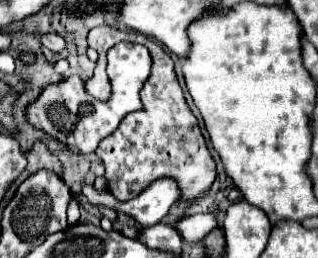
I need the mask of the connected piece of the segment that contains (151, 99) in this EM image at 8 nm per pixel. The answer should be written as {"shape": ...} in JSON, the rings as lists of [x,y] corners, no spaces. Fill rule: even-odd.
{"shape":[[[110,25],[94,27],[88,33],[88,46],[98,53],[98,65],[94,75],[86,81],[86,91],[100,101],[107,101],[111,94],[111,85],[106,73],[107,53],[112,45],[122,41],[134,41],[146,45],[152,55],[152,73],[146,79],[146,85],[140,91],[142,109],[128,113],[120,127],[106,139],[100,141],[96,153],[106,167],[108,191],[118,201],[128,201],[136,197],[144,187],[148,187],[158,177],[174,177],[182,189],[182,201],[204,195],[216,179],[216,163],[208,151],[206,139],[198,127],[198,119],[190,111],[182,87],[178,83],[174,63],[170,55],[142,33],[123,31]]]}

